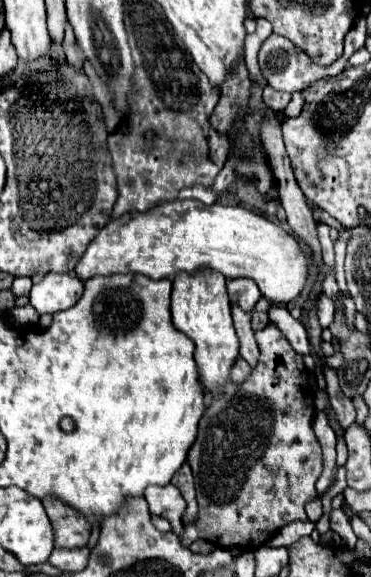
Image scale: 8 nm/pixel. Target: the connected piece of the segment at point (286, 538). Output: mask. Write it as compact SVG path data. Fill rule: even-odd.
M309 520L307 522L293 522L293 524L281 528L267 544L269 546L287 546L301 536L309 536L313 528L315 528L315 522L309 522Z

